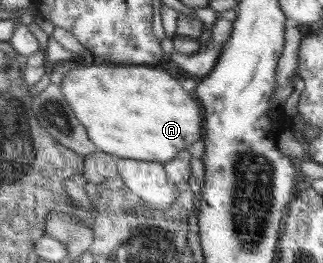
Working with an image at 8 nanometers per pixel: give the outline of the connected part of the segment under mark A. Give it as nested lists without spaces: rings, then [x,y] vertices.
[[[85,64],[73,68],[73,65],[70,65],[61,84],[63,96],[74,109],[74,115],[86,128],[97,150],[107,154],[127,159],[157,161],[162,164],[171,160],[179,151],[186,150],[198,140],[203,140],[203,136],[206,135],[206,111],[202,101],[195,96],[195,91],[187,92],[187,88],[183,88],[183,80],[179,80],[179,76],[172,76],[171,72],[163,69],[111,64]]]

